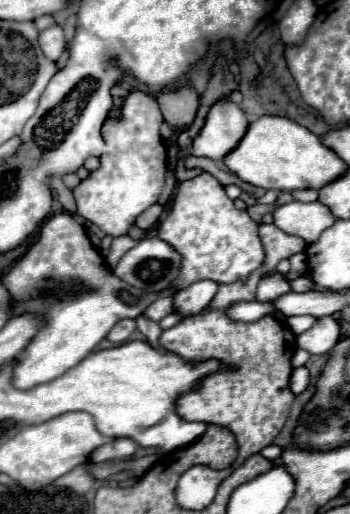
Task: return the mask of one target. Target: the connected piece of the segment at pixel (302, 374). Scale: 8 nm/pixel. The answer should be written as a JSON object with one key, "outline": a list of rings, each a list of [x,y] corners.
{"outline":[[[298,367],[292,371],[292,377],[290,377],[290,391],[294,395],[300,395],[310,383],[310,375],[308,375],[308,369],[306,367]]]}

